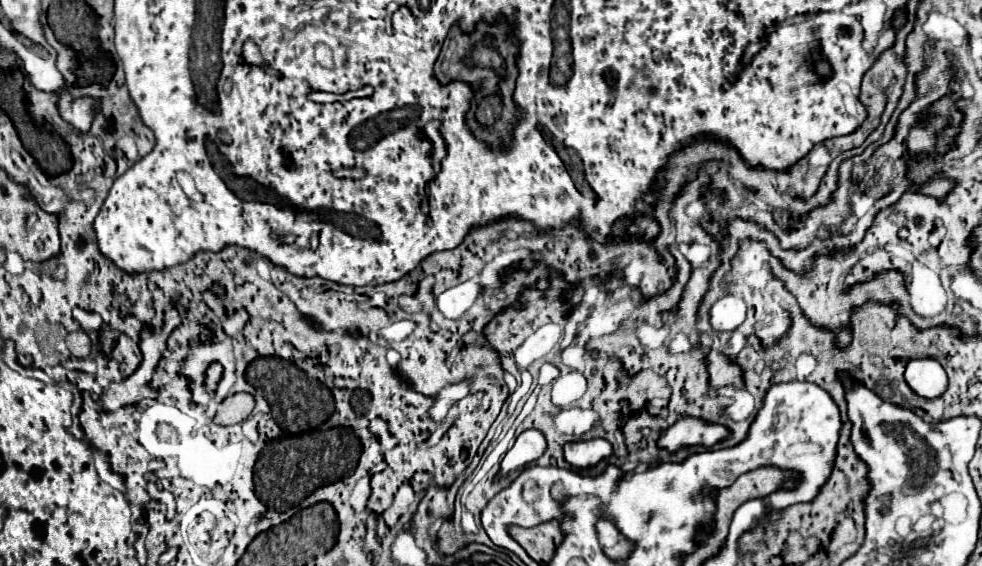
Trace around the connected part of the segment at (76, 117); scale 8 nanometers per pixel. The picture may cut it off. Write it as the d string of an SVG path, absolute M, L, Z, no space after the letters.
M69 94L61 96L61 104L59 104L59 112L61 116L71 122L75 128L79 128L81 132L87 132L93 120L93 100L89 98L81 98L81 100L69 100Z

